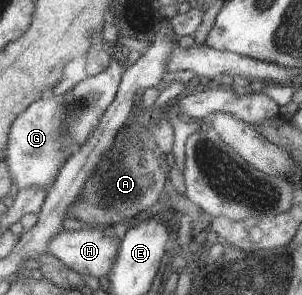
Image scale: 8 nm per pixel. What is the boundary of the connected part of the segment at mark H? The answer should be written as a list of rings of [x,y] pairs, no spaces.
[[[86,226],[78,231],[63,231],[53,236],[48,251],[81,277],[89,275],[99,278],[111,274],[119,254],[120,243],[121,240],[109,231]]]

